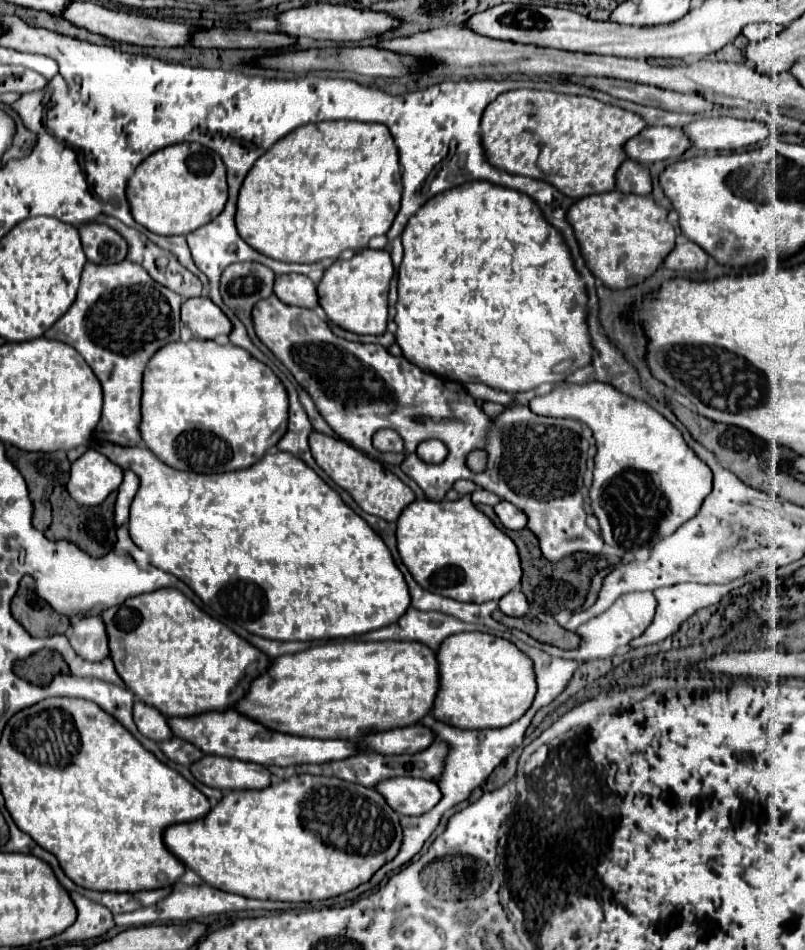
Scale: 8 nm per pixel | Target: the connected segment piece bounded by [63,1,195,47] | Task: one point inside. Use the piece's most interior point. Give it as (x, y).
(126, 27)

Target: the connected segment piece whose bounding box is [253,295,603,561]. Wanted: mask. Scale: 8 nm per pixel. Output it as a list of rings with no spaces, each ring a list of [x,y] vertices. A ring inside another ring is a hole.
[[[271,295],[263,299],[253,309],[253,325],[257,337],[273,351],[273,355],[293,373],[297,383],[313,397],[317,409],[325,417],[325,421],[333,427],[333,431],[351,441],[353,447],[367,451],[371,457],[381,459],[381,451],[373,447],[373,435],[379,429],[393,429],[405,441],[407,457],[401,469],[423,489],[425,499],[441,501],[459,479],[469,479],[479,487],[499,495],[505,501],[511,501],[519,509],[523,509],[529,517],[527,529],[531,529],[541,543],[543,557],[549,561],[561,561],[577,551],[583,553],[601,553],[603,539],[595,535],[585,523],[583,511],[583,493],[581,493],[581,423],[575,419],[555,419],[555,417],[541,417],[535,415],[527,405],[513,405],[507,407],[495,419],[487,417],[487,413],[475,405],[475,399],[463,389],[459,383],[443,379],[433,373],[427,373],[415,367],[405,357],[391,355],[383,345],[371,343],[351,343],[347,339],[337,337],[325,321],[321,321],[319,313],[313,309],[301,309],[285,305],[279,297]],[[425,439],[439,439],[447,445],[449,455],[443,463],[425,463],[413,453],[417,445]],[[473,449],[485,449],[489,453],[487,469],[483,473],[473,473],[465,465],[465,457]]]

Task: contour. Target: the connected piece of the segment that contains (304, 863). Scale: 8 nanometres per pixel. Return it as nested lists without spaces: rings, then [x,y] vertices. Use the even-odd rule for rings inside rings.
[[[295,775],[261,791],[229,793],[203,819],[165,829],[163,839],[167,849],[211,887],[251,899],[317,901],[343,895],[367,883],[379,867],[395,859],[403,829],[399,815],[377,789],[335,777]]]

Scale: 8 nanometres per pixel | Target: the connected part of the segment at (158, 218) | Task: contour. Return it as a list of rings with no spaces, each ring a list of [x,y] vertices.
[[[177,143],[153,153],[127,183],[127,199],[135,221],[157,235],[187,235],[207,225],[223,211],[227,195],[223,159],[199,143]]]

